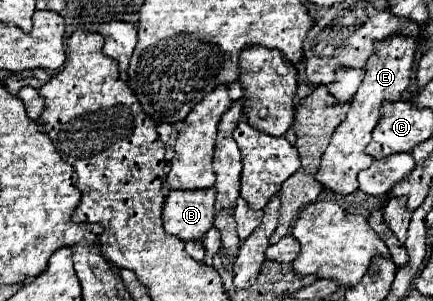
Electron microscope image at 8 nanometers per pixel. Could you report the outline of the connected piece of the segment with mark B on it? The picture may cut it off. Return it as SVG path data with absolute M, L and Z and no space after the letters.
M215 188L171 190L163 206L163 226L167 234L181 240L201 240L213 226Z

